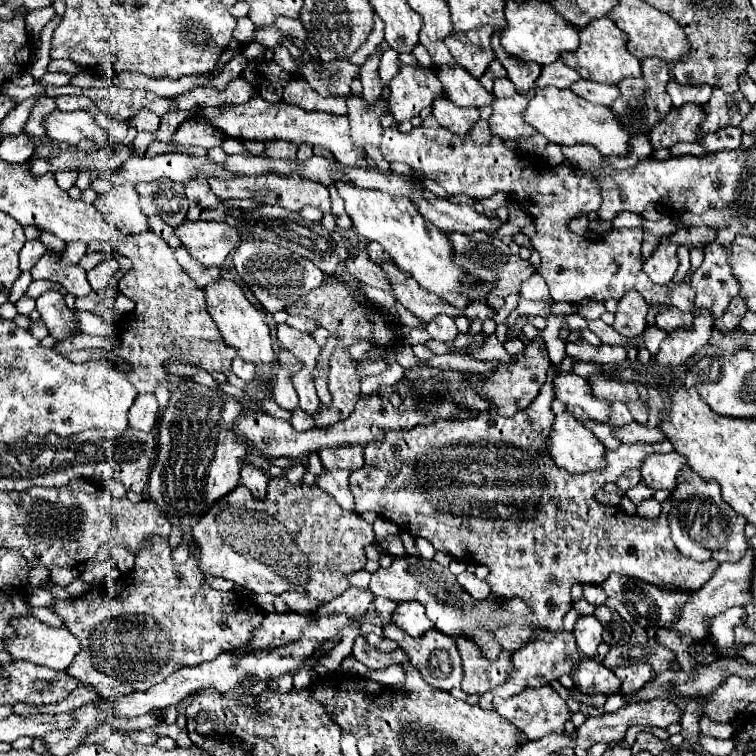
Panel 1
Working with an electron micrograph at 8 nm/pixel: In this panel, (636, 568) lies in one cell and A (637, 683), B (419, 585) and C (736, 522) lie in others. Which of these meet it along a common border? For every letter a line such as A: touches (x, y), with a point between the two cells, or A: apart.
A: apart
B: touches (528, 607)
C: touches (676, 546)

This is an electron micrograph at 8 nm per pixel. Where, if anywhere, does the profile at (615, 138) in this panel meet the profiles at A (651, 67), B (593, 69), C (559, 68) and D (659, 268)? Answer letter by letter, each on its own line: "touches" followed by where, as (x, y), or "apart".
A: touches (617, 121)
B: apart
C: touches (553, 86)
D: apart

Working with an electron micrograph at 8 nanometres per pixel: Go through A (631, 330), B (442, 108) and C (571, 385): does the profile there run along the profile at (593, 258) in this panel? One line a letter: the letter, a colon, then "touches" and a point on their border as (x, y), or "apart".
A: touches (638, 293)
B: touches (449, 129)
C: apart

